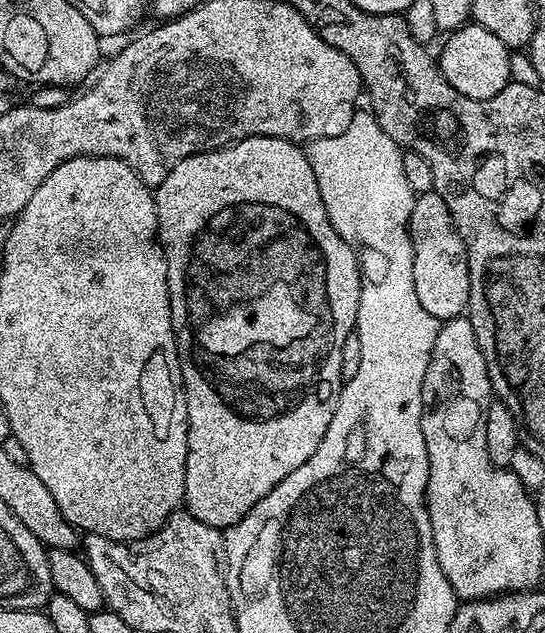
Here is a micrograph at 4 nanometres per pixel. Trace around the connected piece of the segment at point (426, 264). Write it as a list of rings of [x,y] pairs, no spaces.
[[[419,192],[414,197],[410,215],[410,241],[412,242],[412,282],[416,282],[416,298],[439,322],[463,315],[470,302],[470,271],[466,247],[455,230],[452,214],[435,192]]]

